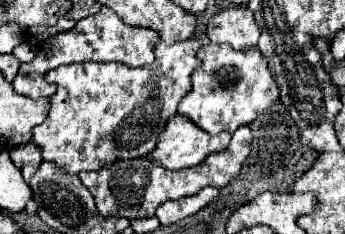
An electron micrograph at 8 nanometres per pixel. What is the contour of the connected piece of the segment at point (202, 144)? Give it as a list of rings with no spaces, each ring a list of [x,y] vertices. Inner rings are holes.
[[[175,114],[163,134],[159,136],[157,148],[149,154],[149,158],[157,160],[169,170],[181,170],[201,164],[211,154],[223,152],[231,140],[229,132],[223,132],[219,136],[211,136],[203,130],[199,130],[197,124],[187,120],[187,116]]]

